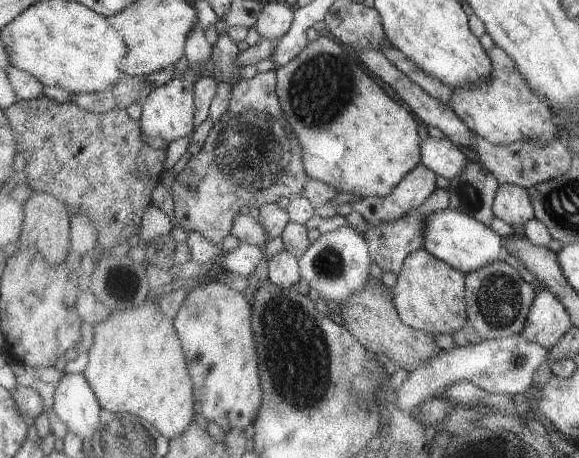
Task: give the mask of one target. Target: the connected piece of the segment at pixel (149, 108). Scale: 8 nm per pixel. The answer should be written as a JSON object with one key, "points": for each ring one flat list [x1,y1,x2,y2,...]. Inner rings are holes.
{"points":[[176,76,168,83,156,87,142,104,143,112,140,123,145,136,161,137,169,144,186,136,191,136,197,127,195,121,195,97,193,83,185,83,182,77]]}

